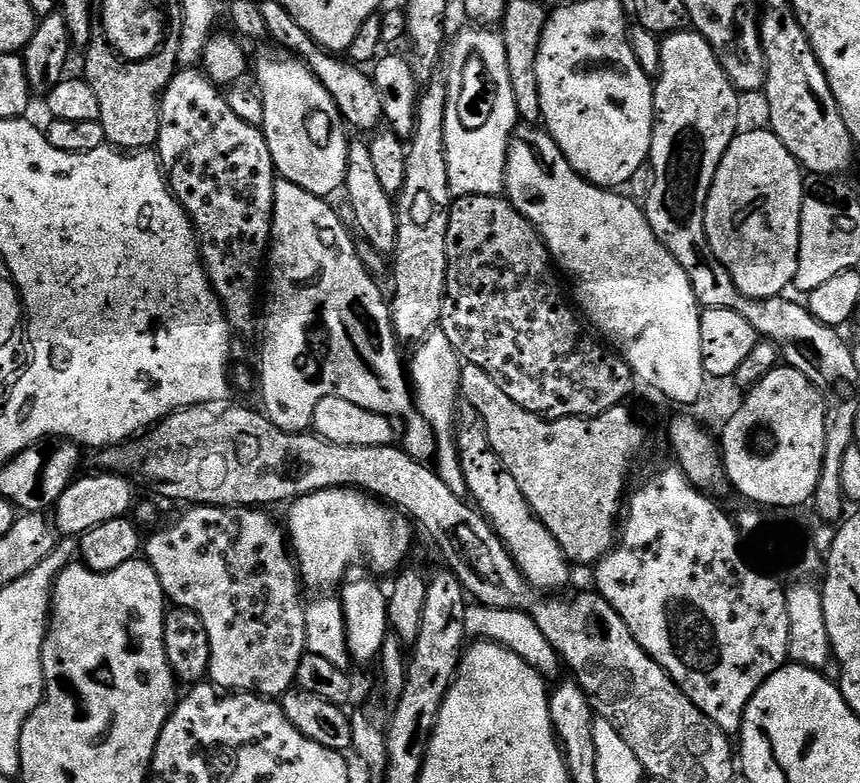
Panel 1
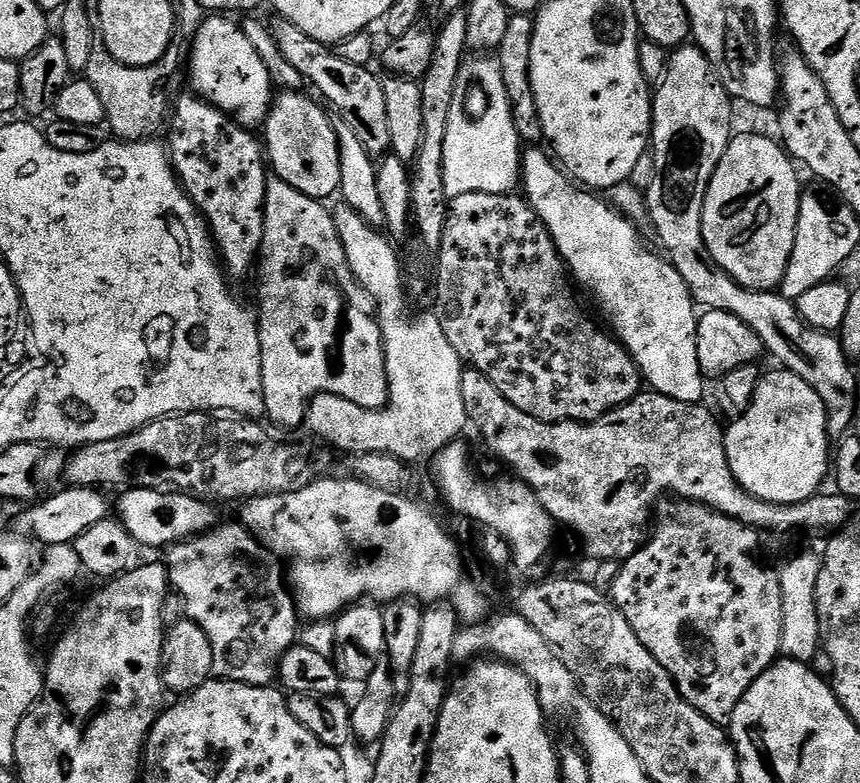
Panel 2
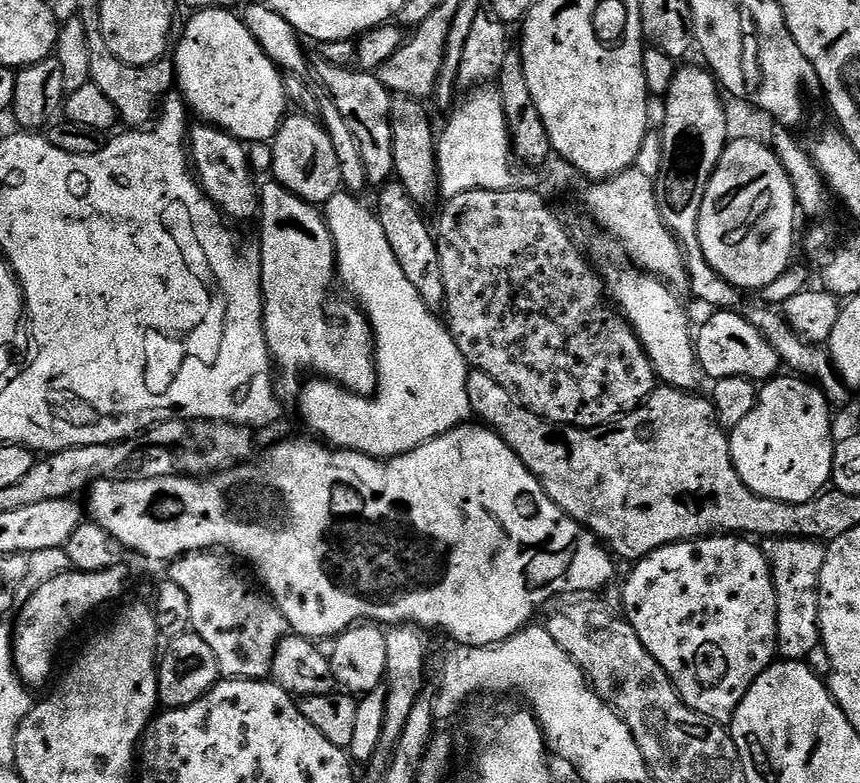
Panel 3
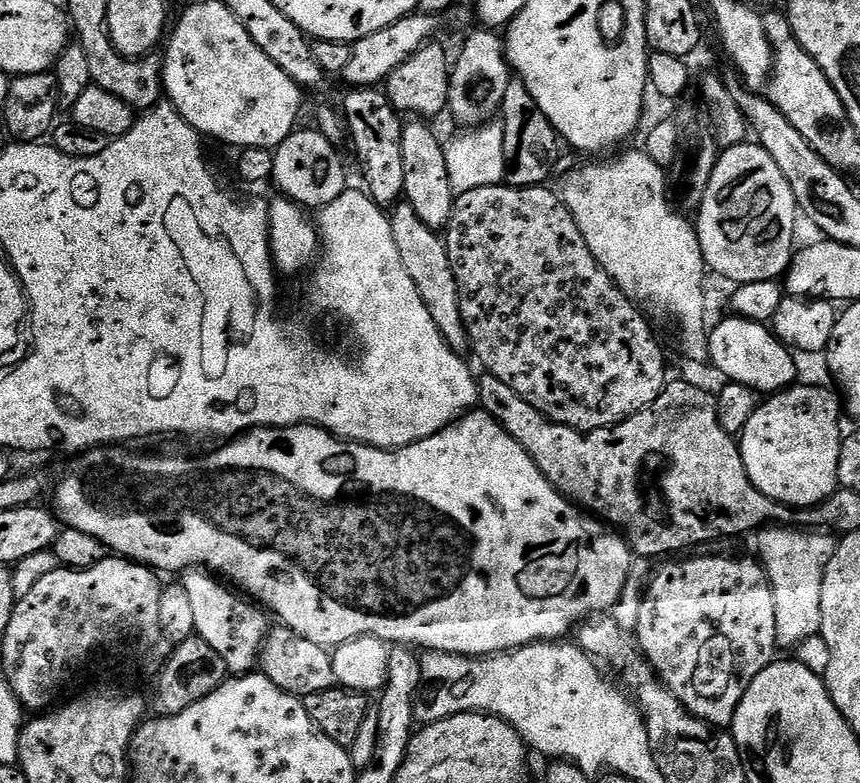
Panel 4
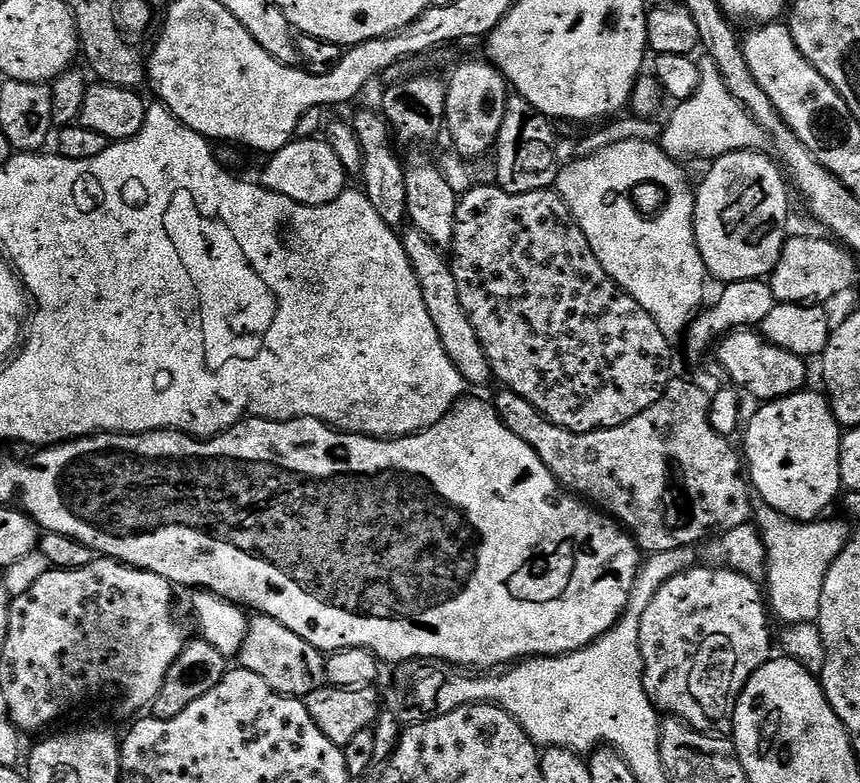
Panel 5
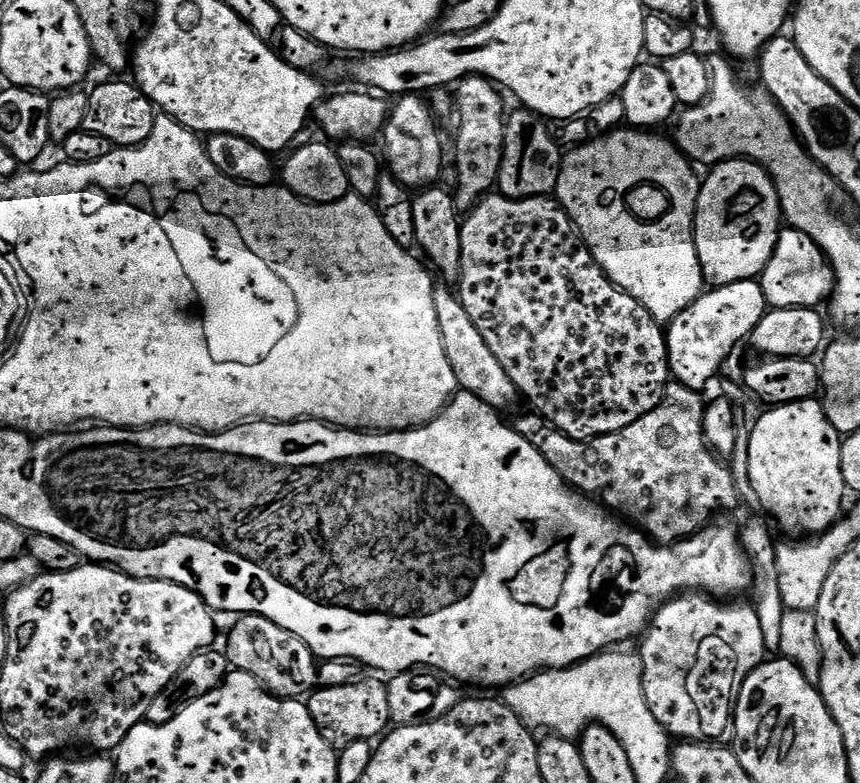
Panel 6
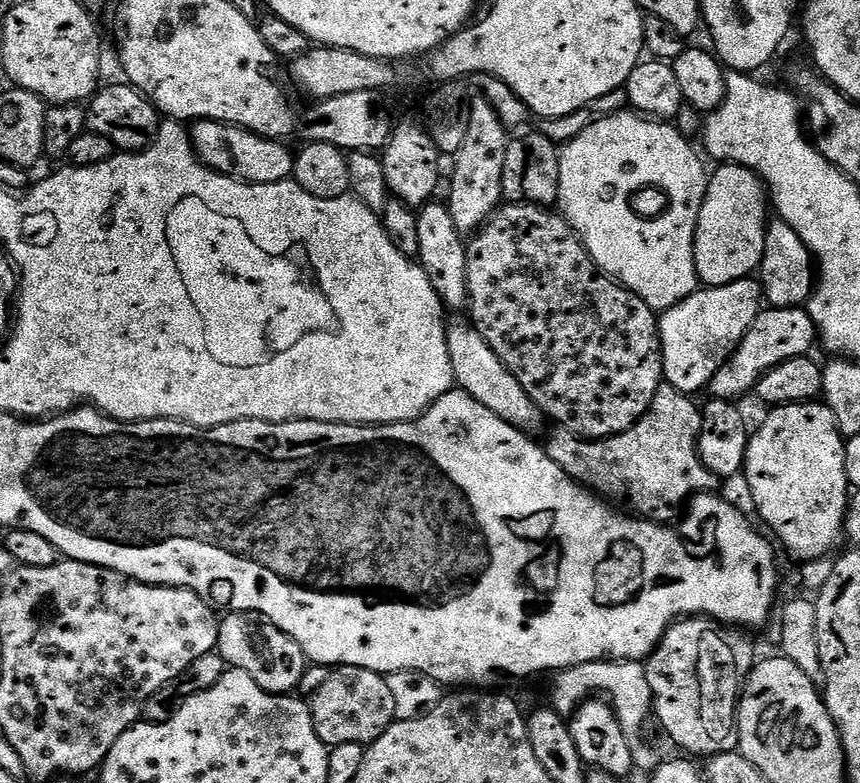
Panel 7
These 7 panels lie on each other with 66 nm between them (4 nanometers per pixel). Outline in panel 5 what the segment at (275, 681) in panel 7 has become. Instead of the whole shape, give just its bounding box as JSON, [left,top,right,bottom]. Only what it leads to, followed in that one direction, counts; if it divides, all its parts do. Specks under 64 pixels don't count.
[238,614,326,698]

